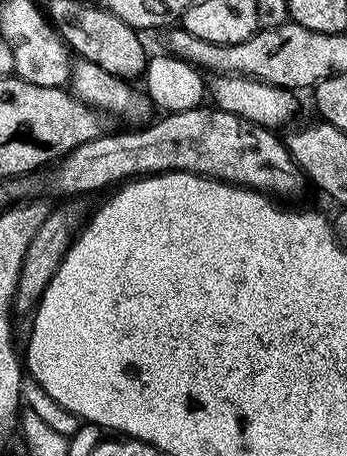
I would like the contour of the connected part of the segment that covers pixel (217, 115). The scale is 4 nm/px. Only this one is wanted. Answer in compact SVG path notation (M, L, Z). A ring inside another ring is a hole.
M202 105L196 107L195 109L187 109L186 111L170 111L168 113L162 114L160 116L162 119L158 123L150 122L148 125L143 125L139 131L131 131L123 135L108 135L108 133L102 133L97 136L97 138L87 141L83 145L79 145L71 152L71 154L64 156L60 160L57 166L54 166L49 176L46 177L45 183L54 191L57 195L65 195L61 197L85 197L88 191L101 191L104 187L112 188L114 185L120 184L122 181L132 180L134 177L144 177L146 175L159 175L167 171L189 171L192 175L204 175L206 179L219 179L223 183L231 183L234 187L247 187L250 191L259 191L263 195L268 195L270 197L276 197L281 201L289 201L285 199L297 199L301 194L304 193L305 187L307 188L307 180L304 173L301 172L301 167L295 160L291 157L289 148L287 146L286 140L281 139L276 130L270 129L268 127L260 127L258 123L252 123L247 121L243 117L239 117L235 113L227 113L221 110L220 107L216 105Z

